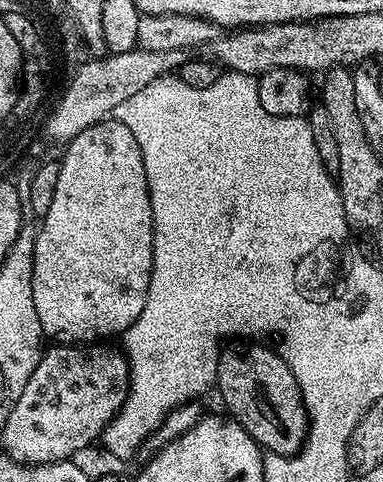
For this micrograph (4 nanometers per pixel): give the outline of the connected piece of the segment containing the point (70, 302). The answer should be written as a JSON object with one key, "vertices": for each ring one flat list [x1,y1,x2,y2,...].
{"vertices":[[105,119,96,124,92,124,90,127,86,127,86,131,80,132,74,140,67,142,65,149,68,150,65,151,64,157,61,156,59,158,60,174,58,175,58,187,54,187,54,203,50,203,50,211,46,211,46,215,42,218,41,225,44,226,39,226,36,234,36,246,34,247,34,279,32,280,32,286,34,287,34,307,38,307,38,323,42,323,42,331,49,342,62,345,100,343,105,339,112,339,108,337,119,338,123,335,123,333,132,326,134,319,138,319,138,315,142,315,142,303,146,303,146,295,148,294,148,288,150,287,150,275,152,274,152,208,150,207,150,195,148,194,146,167,142,163,142,155,140,154,140,148,138,147,138,139,134,139,134,134,130,131,130,127,115,119]]}

